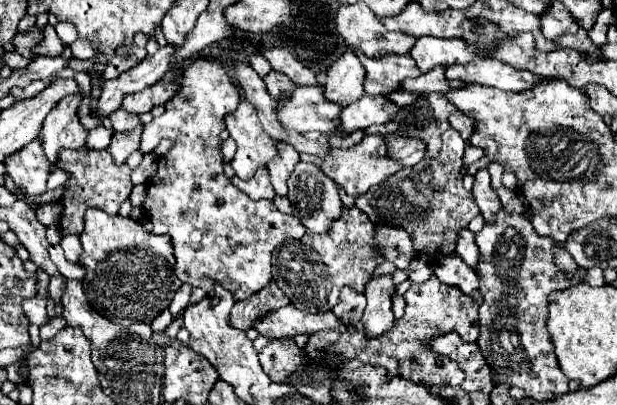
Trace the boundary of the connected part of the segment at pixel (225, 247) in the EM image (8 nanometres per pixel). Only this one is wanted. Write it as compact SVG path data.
M193 59L179 81L179 91L165 103L165 113L145 125L141 137L141 151L153 151L161 139L171 139L173 147L157 161L157 173L147 183L147 197L143 207L145 217L153 223L153 233L169 233L175 249L175 275L195 287L205 287L211 293L211 281L223 285L233 293L235 301L249 299L271 281L271 253L283 239L301 239L305 227L295 215L281 213L273 201L253 201L239 191L231 179L223 175L223 155L219 133L225 129L223 117L235 111L241 101L241 89L229 77L229 67L221 61Z

